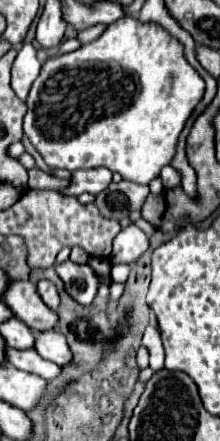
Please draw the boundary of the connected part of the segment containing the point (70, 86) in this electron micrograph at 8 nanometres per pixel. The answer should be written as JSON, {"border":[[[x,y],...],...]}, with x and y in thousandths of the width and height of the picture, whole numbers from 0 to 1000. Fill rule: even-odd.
{"border":[[[564,36],[545,41],[545,50],[518,50],[482,63],[482,73],[409,95],[382,100],[373,109],[355,109],[345,118],[309,118],[309,122],[273,122],[273,127],[236,127],[191,145],[182,172],[155,181],[136,213],[118,224],[123,254],[109,263],[109,304],[118,313],[145,322],[145,331],[182,345],[182,354],[200,358],[200,367],[227,381],[291,381],[318,390],[345,385],[382,385],[382,381],[445,381],[445,376],[482,376],[509,390],[536,390],[564,408],[618,413],[618,417],[673,417],[682,408],[718,404],[736,376],[764,376],[800,349],[800,331],[809,331],[809,308],[845,286],[845,272],[873,263],[882,245],[900,240],[900,231],[927,218],[927,181],[918,172],[855,145],[855,136],[836,132],[836,104],[782,86],[727,54],[709,50],[627,50],[627,41],[600,36]]]}

